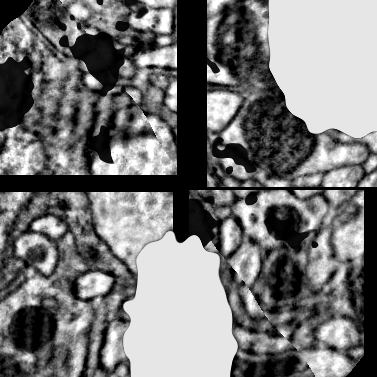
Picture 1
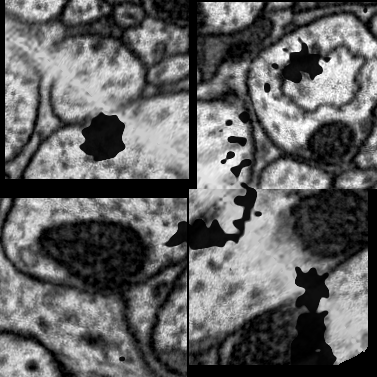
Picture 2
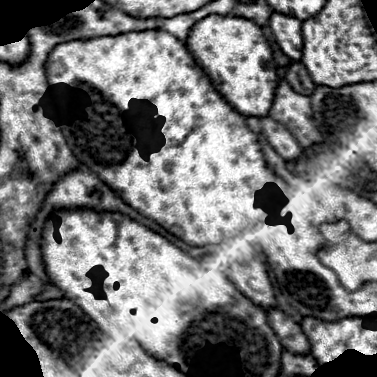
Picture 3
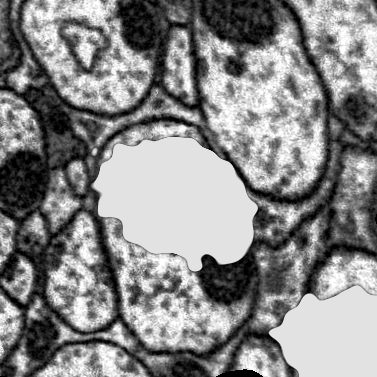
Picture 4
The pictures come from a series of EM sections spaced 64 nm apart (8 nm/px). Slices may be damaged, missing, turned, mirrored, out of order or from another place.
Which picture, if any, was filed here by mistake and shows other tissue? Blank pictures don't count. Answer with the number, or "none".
1

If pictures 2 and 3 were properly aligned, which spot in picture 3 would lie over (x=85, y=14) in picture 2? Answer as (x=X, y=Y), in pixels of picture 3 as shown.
(x=284, y=37)

